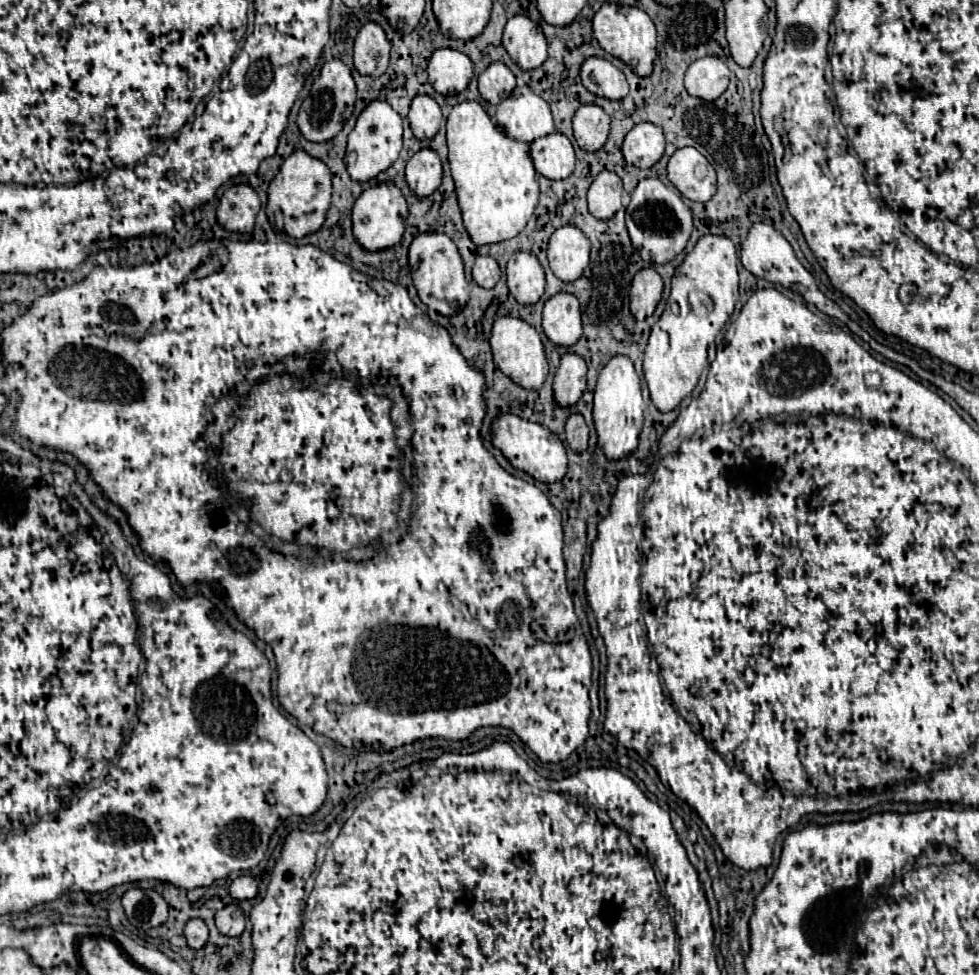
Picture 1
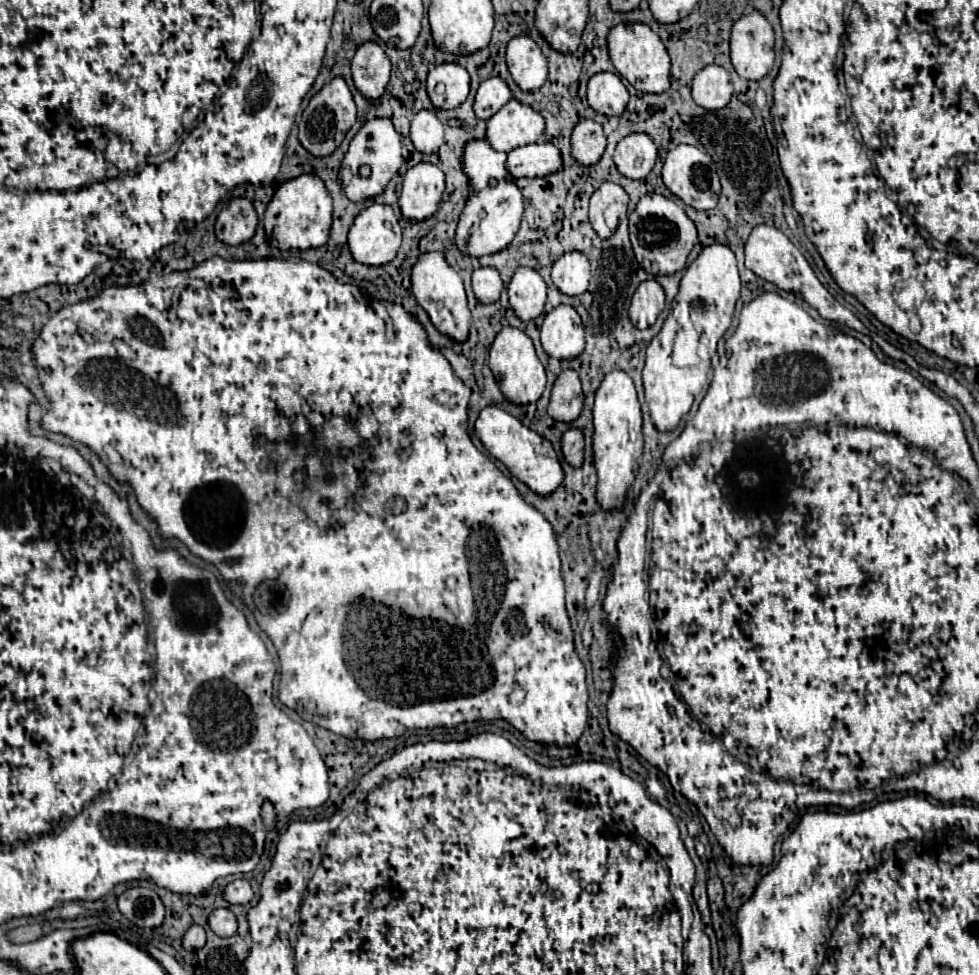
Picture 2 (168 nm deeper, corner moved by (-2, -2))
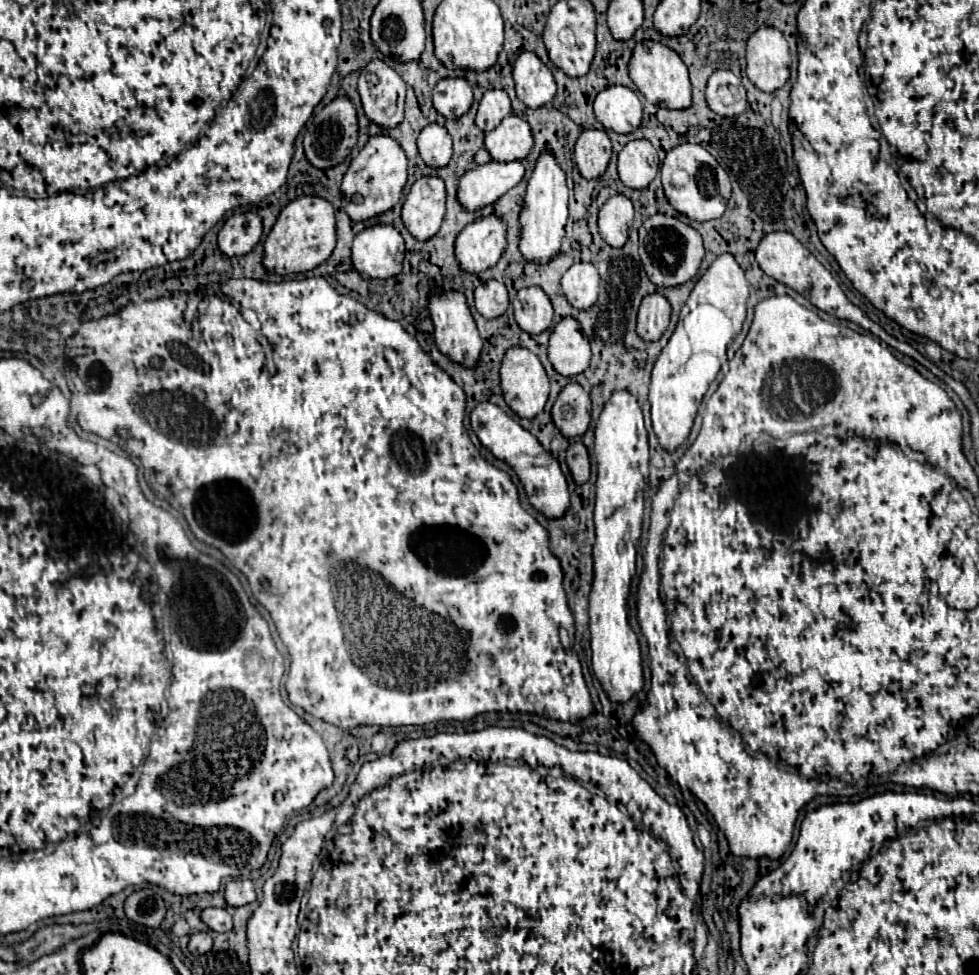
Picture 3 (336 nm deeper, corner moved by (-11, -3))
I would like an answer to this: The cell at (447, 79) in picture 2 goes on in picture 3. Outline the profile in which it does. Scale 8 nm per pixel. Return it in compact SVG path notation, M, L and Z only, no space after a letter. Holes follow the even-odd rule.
M444 78L436 84L432 102L438 114L456 120L468 112L472 104L472 88L466 78Z

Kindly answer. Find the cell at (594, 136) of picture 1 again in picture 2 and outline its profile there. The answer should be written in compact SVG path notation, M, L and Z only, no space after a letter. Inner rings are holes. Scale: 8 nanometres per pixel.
M581 119L571 135L571 153L581 165L593 165L605 151L603 127L593 119Z

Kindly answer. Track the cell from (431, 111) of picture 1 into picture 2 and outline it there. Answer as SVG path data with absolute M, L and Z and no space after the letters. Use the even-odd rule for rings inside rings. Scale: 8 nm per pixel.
M419 111L411 121L411 141L421 153L435 153L443 143L443 123L435 111Z

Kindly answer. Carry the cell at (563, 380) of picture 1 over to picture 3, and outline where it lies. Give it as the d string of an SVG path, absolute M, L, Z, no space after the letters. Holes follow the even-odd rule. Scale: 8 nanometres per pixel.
M566 384L552 406L552 420L568 440L578 440L590 426L590 396L580 384Z

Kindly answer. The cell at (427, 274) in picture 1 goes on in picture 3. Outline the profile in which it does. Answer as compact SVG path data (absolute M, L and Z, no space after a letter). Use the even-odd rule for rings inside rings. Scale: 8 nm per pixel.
M440 292L440 294L432 294L428 306L430 306L428 310L430 310L432 322L434 322L436 348L456 364L460 364L464 368L476 368L480 350L482 350L482 338L476 330L476 324L470 314L470 308L466 304L466 298L460 292Z

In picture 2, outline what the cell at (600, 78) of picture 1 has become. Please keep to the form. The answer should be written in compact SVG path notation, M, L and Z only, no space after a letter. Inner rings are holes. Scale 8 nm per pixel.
M603 71L603 73L595 73L589 79L587 101L597 113L613 117L623 113L629 101L629 91L617 73Z

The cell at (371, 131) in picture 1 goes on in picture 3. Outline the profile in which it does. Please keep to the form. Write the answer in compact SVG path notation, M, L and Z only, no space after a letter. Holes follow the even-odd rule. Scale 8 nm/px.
M372 136L352 160L342 180L342 208L354 222L364 222L384 214L398 204L406 186L406 154L390 136Z

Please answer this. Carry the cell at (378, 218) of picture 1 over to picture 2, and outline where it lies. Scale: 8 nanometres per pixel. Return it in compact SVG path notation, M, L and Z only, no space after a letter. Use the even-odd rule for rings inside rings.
M373 203L363 209L349 229L349 249L355 261L385 265L401 247L401 227L389 205Z

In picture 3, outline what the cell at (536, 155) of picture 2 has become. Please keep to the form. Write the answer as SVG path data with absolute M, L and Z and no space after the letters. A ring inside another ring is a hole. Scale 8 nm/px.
M488 162L482 166L474 166L464 172L458 180L458 202L466 210L480 210L484 206L494 204L504 192L520 182L524 176L522 162Z

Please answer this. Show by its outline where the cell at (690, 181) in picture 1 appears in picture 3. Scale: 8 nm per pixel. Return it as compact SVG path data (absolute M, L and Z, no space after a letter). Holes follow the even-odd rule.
M700 144L674 146L662 162L662 188L670 206L690 220L706 222L724 214L730 196L730 178L716 158Z

